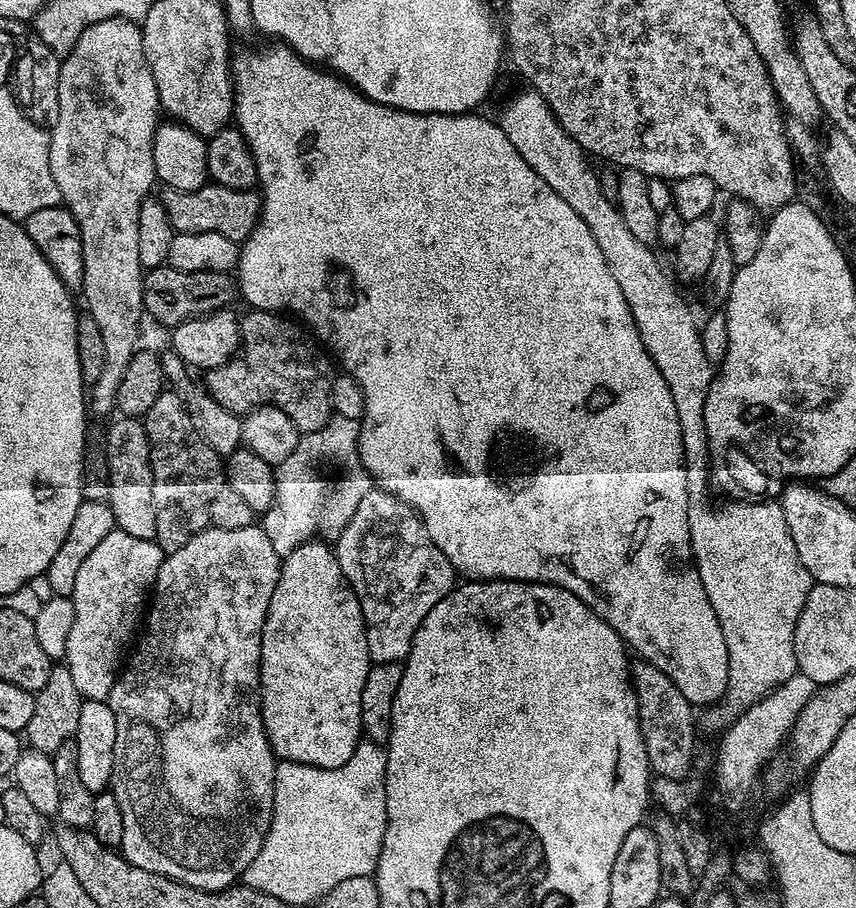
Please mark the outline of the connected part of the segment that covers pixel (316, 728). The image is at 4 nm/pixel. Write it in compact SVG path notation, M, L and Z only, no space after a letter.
M309 542L298 546L289 556L283 557L278 574L278 586L274 586L274 594L270 594L270 606L266 610L266 622L262 626L262 650L260 651L260 713L266 730L266 738L272 747L277 761L289 760L302 762L319 768L337 768L354 754L354 750L362 742L360 726L360 707L362 706L362 686L366 682L366 674L370 667L368 647L366 646L366 630L362 606L342 574L342 566L338 566L338 558L331 547L324 542Z

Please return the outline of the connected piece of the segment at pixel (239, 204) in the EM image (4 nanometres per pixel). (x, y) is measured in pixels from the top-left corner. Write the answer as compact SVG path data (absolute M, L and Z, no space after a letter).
M211 182L204 184L198 190L174 190L164 188L162 192L164 209L172 223L173 233L186 234L222 234L222 238L242 242L256 228L260 221L260 201L262 199L256 190L230 190L221 184Z

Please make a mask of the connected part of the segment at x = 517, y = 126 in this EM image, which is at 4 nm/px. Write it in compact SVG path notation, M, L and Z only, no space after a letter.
M535 90L520 92L512 96L504 104L504 109L498 115L500 129L514 142L514 150L526 158L526 166L534 170L538 178L546 181L546 186L559 194L582 222L590 226L590 234L594 234L594 242L598 242L598 250L602 250L602 258L606 258L606 266L610 266L610 274L618 281L622 289L622 298L626 298L626 306L638 326L638 334L650 354L654 358L654 366L666 378L666 386L670 386L670 395L674 397L674 410L678 410L678 426L682 426L682 446L684 447L684 468L688 471L688 499L691 501L688 510L690 522L690 542L692 543L692 558L696 569L702 578L702 586L706 586L706 598L710 598L710 606L714 606L714 614L722 626L722 634L726 638L728 656L727 694L722 702L724 707L725 729L737 721L750 705L756 704L762 697L771 693L782 682L795 676L798 671L797 655L794 654L794 630L800 617L802 606L813 586L812 575L802 566L802 558L798 558L798 549L794 547L794 538L790 538L790 526L786 526L786 514L782 514L782 506L775 499L761 498L759 500L729 499L728 504L720 504L715 508L712 504L700 500L704 491L710 488L710 465L708 463L708 439L706 438L706 394L712 385L714 364L708 361L708 352L704 349L704 340L700 337L700 328L696 325L696 316L692 308L680 297L678 289L672 285L673 277L664 273L658 257L647 244L638 242L634 233L626 227L619 207L604 193L596 172L591 168L589 157L583 148L578 146L566 134L566 130L556 121L556 116Z

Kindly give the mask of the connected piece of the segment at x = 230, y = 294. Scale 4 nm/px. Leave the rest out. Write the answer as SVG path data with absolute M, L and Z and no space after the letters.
M165 266L149 268L143 273L143 277L144 311L158 323L165 324L165 329L168 330L199 316L225 311L238 300L237 281L226 272L187 272L181 268Z

